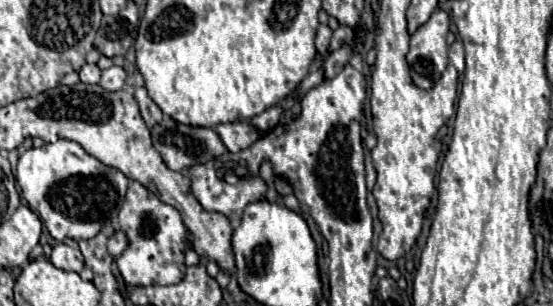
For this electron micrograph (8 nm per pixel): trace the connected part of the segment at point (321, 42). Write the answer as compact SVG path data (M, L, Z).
M320 25L318 33L316 33L316 49L320 55L324 55L328 51L328 43L332 37L332 29L328 25Z

